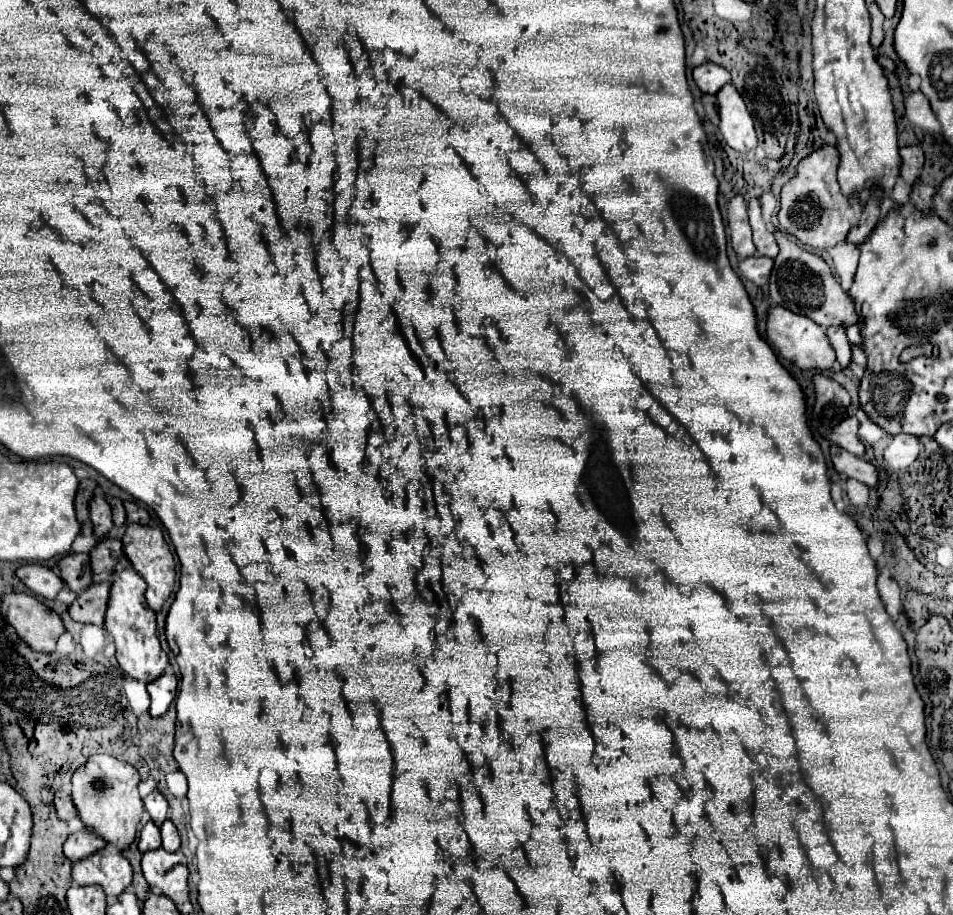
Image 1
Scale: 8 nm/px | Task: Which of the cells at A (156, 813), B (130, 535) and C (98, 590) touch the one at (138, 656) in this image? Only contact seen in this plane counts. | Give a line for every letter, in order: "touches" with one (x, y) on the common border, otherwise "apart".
A: apart
B: touches (145, 590)
C: touches (109, 596)

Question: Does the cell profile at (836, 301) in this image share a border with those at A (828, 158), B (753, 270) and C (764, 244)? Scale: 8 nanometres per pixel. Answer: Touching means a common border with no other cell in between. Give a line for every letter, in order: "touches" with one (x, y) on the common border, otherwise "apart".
A: touches (797, 241)
B: touches (771, 271)
C: touches (777, 244)

